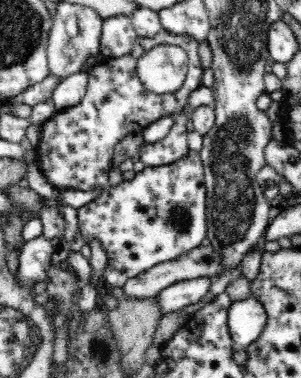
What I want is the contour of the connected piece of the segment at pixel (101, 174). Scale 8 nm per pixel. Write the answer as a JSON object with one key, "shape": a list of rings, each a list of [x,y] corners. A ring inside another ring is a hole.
{"shape":[[[162,28],[155,36],[138,37],[132,51],[122,57],[105,57],[88,69],[86,93],[78,105],[57,111],[41,123],[40,142],[37,146],[37,165],[44,179],[60,191],[100,191],[110,186],[109,173],[113,168],[114,147],[127,135],[140,135],[150,123],[164,115],[180,113],[190,93],[202,86],[204,67],[198,53],[199,43],[190,35],[176,35]],[[162,44],[180,46],[186,50],[189,67],[185,82],[175,92],[156,94],[148,91],[137,74],[139,57]]]}

